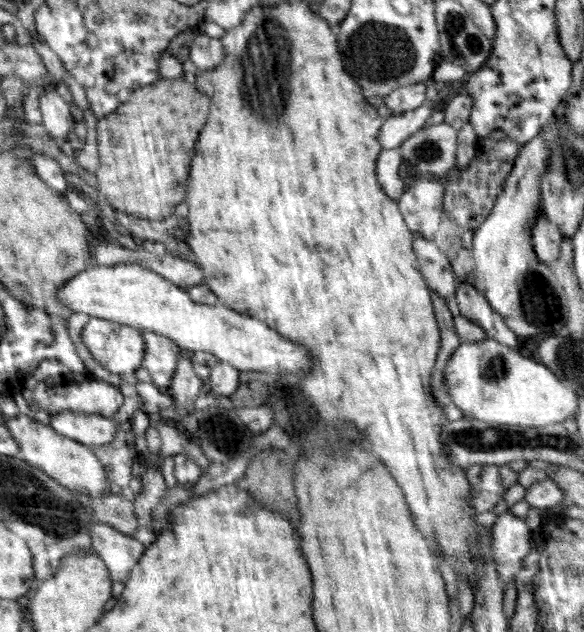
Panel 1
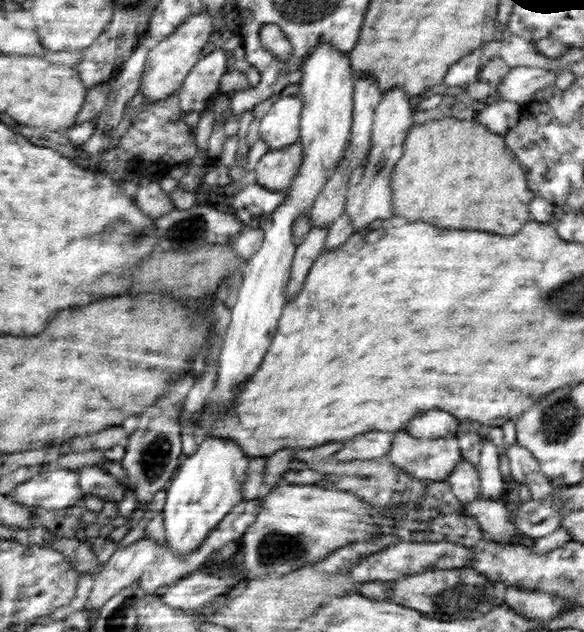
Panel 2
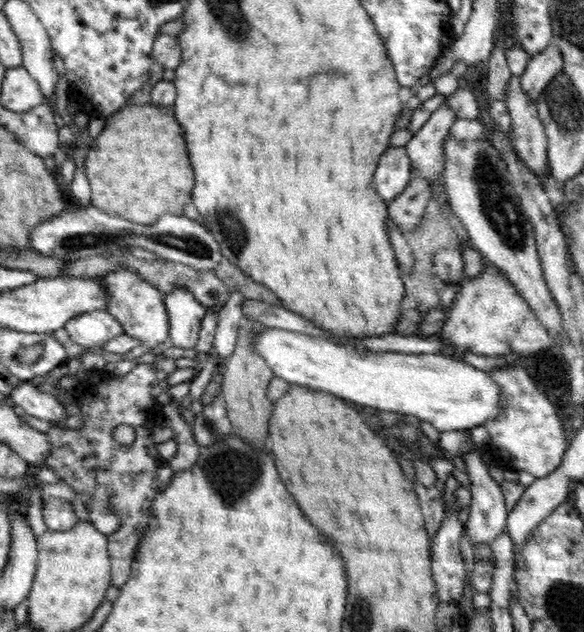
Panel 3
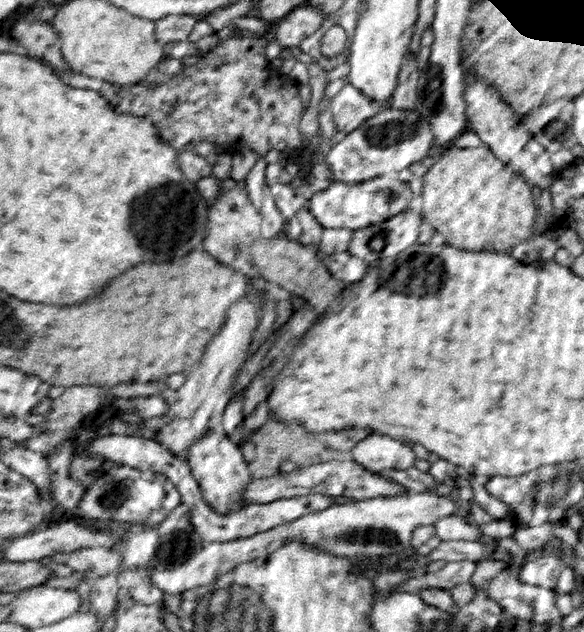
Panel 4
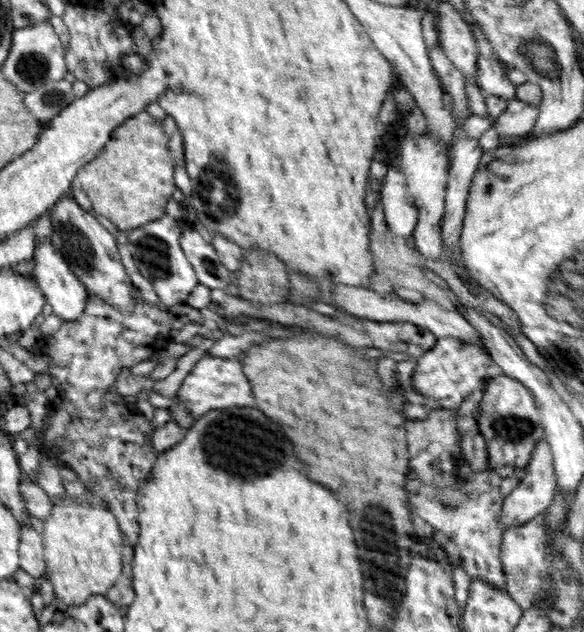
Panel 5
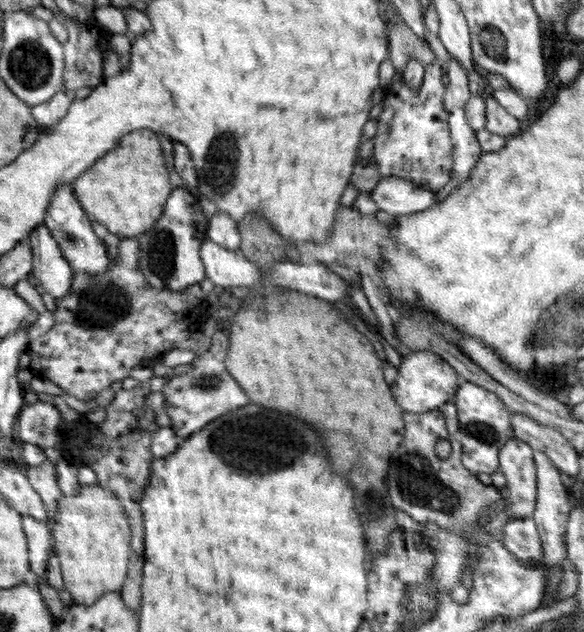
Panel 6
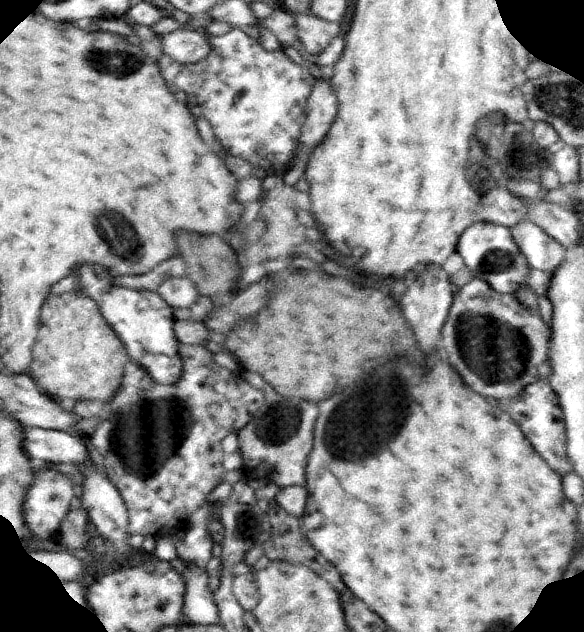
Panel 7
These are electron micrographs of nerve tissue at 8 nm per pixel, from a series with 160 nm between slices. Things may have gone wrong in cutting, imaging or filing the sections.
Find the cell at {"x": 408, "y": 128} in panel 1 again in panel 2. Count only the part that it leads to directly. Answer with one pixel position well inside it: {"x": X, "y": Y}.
{"x": 491, "y": 485}

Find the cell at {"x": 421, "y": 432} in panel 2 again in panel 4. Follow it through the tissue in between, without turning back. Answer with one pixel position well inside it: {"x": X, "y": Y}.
{"x": 376, "y": 454}

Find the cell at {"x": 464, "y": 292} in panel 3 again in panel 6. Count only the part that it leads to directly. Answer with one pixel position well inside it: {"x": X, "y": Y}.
{"x": 425, "y": 381}

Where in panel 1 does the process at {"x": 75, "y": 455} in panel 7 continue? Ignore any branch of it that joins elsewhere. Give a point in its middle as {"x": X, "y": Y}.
{"x": 120, "y": 348}

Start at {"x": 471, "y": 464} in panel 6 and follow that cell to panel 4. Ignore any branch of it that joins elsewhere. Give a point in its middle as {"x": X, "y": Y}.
{"x": 127, "y": 495}

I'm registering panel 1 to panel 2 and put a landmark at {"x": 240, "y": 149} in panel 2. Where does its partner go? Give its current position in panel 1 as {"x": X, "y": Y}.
{"x": 128, "y": 377}

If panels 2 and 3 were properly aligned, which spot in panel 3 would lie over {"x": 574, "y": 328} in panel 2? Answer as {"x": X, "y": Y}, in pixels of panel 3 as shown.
{"x": 290, "y": 38}

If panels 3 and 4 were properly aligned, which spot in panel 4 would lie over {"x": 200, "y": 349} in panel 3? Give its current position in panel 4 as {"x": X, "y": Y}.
{"x": 286, "y": 208}

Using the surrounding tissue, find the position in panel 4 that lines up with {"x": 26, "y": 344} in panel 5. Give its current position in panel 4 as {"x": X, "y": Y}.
{"x": 330, "y": 57}

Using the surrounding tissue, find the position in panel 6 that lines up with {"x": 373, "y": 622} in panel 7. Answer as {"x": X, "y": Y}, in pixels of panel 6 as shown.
{"x": 141, "y": 587}

